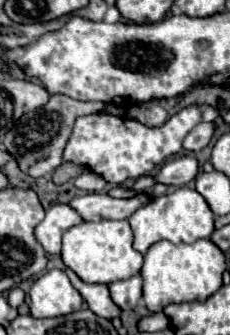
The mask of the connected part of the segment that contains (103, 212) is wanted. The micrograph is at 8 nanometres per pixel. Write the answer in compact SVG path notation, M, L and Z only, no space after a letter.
M139 192L131 198L111 198L109 194L85 194L73 198L69 204L83 216L83 220L127 220L141 206L147 206L153 200L151 194Z

